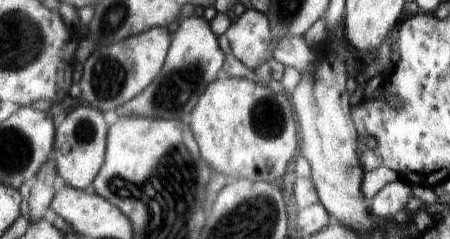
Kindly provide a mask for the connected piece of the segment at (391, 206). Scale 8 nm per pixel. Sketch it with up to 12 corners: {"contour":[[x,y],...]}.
{"contour":[[399,178],[369,202],[370,212],[393,220],[406,209],[412,186]]}

